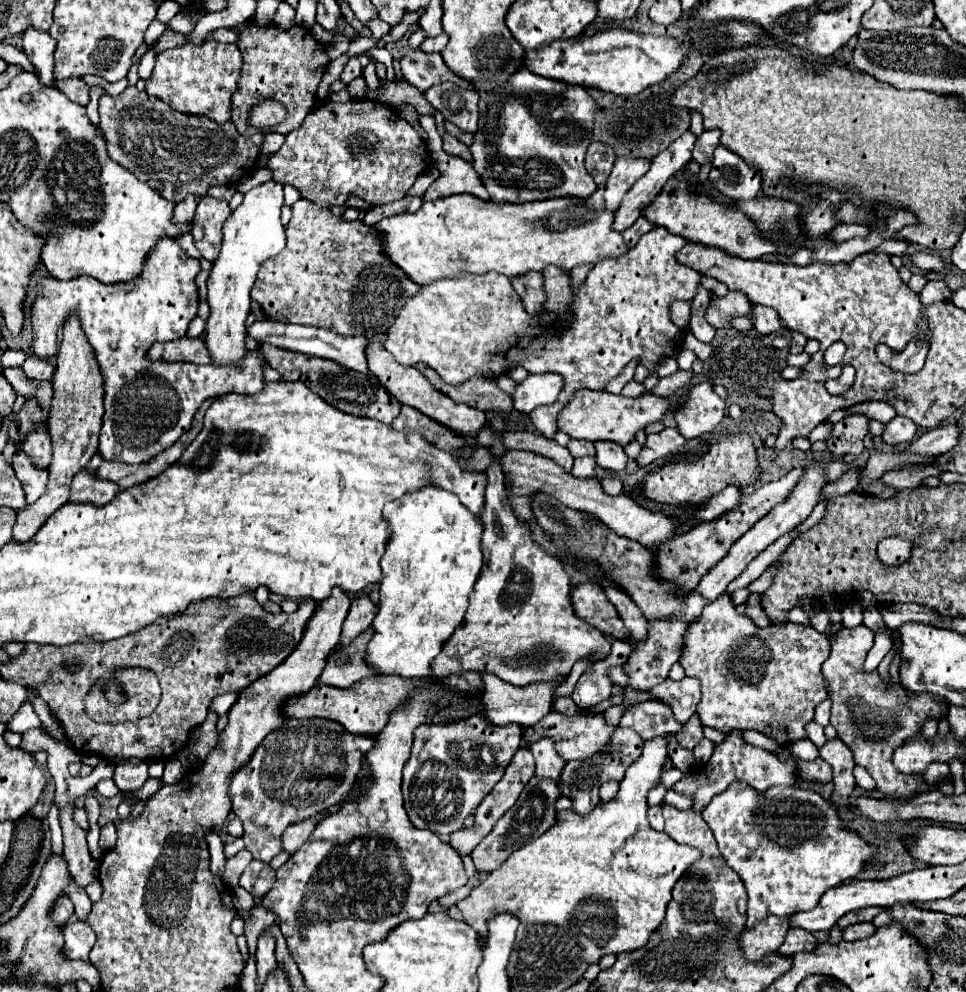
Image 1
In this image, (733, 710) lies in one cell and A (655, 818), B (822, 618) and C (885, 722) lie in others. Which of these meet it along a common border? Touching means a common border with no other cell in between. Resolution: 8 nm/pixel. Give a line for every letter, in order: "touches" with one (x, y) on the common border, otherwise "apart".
A: apart
B: touches (817, 631)
C: touches (823, 664)

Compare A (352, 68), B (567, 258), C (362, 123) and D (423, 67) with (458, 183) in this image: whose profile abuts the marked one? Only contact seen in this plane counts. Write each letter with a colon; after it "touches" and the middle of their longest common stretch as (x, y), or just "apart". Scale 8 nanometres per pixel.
A: apart
B: touches (470, 194)
C: touches (428, 152)
D: apart

